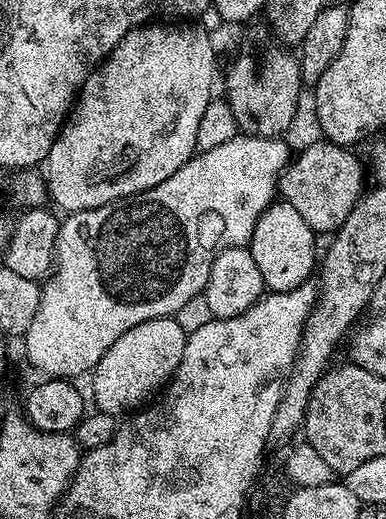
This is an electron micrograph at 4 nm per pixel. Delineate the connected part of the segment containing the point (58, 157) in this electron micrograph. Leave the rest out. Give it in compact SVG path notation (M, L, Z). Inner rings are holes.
M153 21L142 27L133 27L132 30L126 33L126 37L122 37L122 41L118 41L118 45L108 54L108 58L105 59L104 62L101 63L91 75L89 75L86 82L80 86L80 94L74 106L71 110L69 110L68 118L64 120L64 126L61 127L59 135L57 135L56 139L52 142L52 148L50 149L50 153L48 154L48 158L46 160L46 168L48 167L48 169L46 170L45 168L44 176L48 185L49 198L51 199L51 202L54 201L57 204L54 205L59 210L64 209L65 211L63 212L66 213L85 211L86 209L100 208L102 205L113 203L116 200L132 198L133 195L137 195L138 192L144 192L146 189L154 188L155 185L160 185L162 181L166 181L166 178L170 177L171 174L178 173L178 169L182 169L182 165L186 165L186 161L192 158L193 155L197 154L198 148L196 146L196 138L198 137L198 120L202 118L202 112L206 110L206 105L214 97L212 82L214 82L215 79L217 82L218 79L218 71L216 75L216 51L212 48L212 39L213 36L209 34L209 32L205 31L203 27L192 21Z

